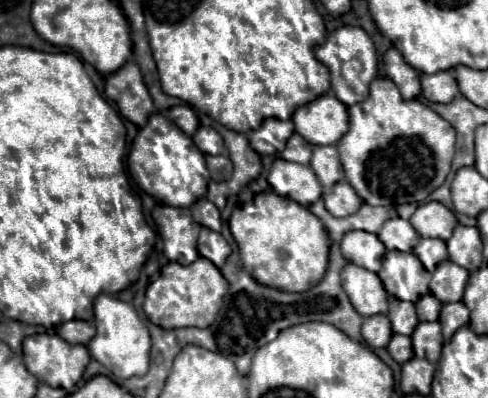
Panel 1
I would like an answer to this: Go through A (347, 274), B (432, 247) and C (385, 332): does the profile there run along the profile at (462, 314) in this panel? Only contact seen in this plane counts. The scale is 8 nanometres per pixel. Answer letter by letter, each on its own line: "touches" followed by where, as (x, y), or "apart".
A: apart
B: apart
C: apart

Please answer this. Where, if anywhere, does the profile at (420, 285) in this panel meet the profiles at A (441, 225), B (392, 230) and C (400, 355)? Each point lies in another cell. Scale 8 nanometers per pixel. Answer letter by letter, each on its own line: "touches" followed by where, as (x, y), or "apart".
A: apart
B: touches (398, 250)
C: apart

